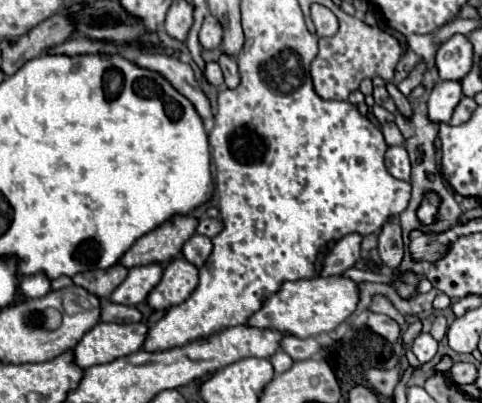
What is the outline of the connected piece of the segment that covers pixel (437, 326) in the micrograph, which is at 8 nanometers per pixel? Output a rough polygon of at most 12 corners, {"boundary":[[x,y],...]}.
{"boundary":[[444,316],[433,321],[430,334],[439,342],[445,337],[448,324]]}

